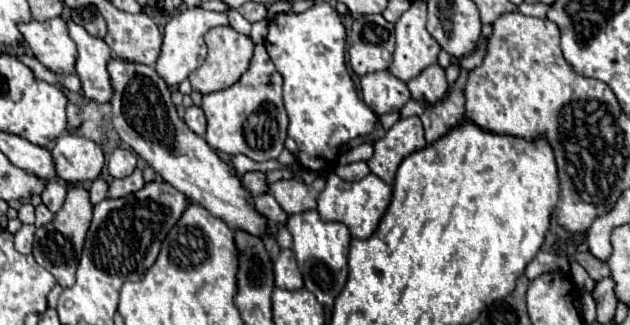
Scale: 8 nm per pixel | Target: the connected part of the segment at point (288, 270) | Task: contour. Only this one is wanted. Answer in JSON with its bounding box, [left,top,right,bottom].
[275,250,303,290]

